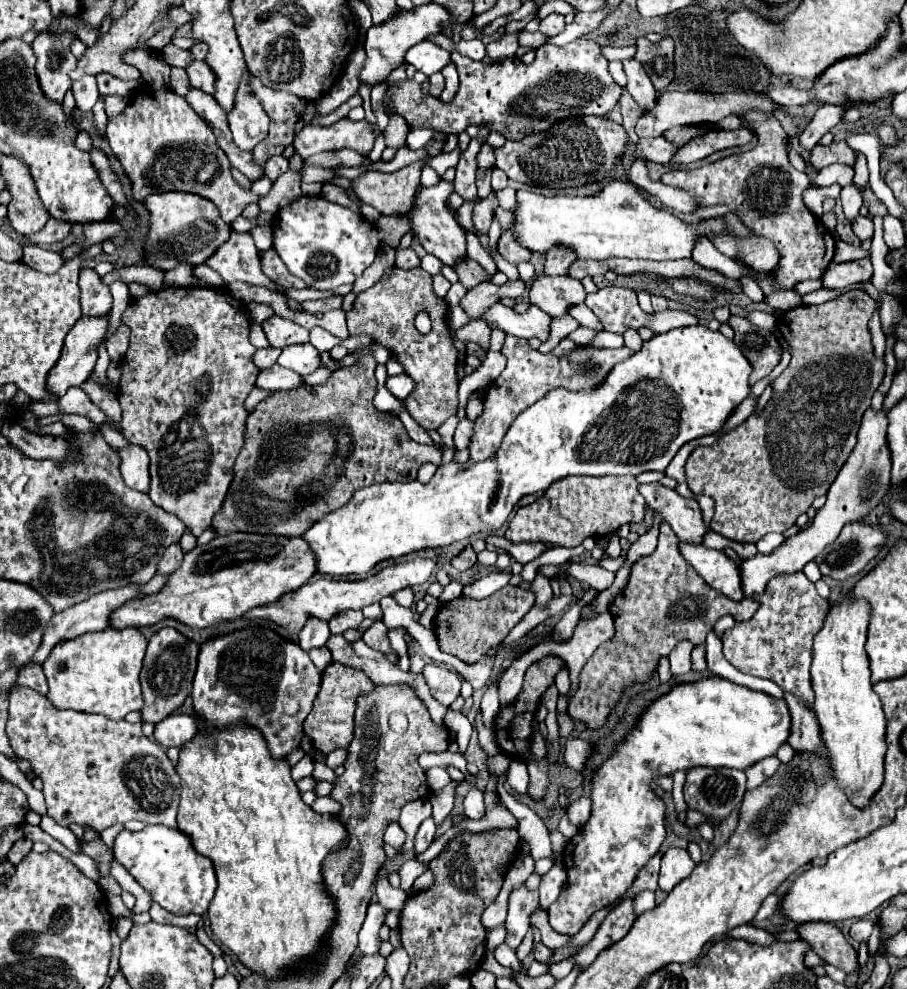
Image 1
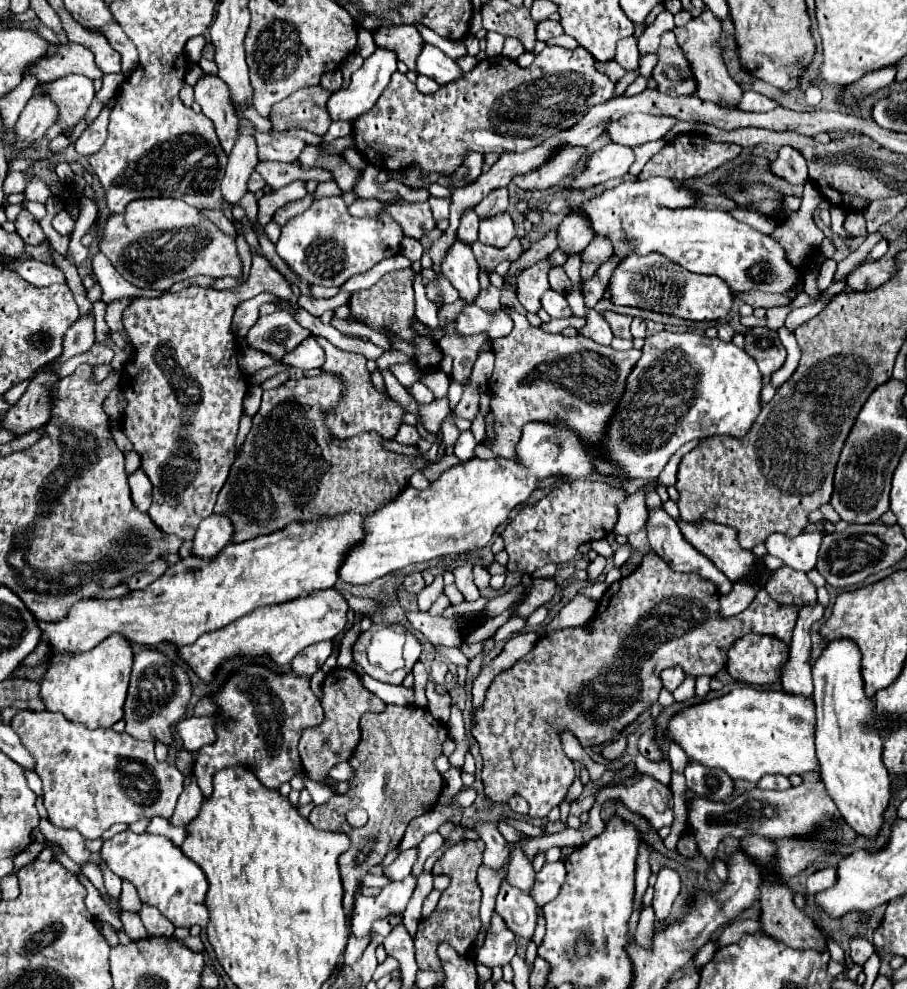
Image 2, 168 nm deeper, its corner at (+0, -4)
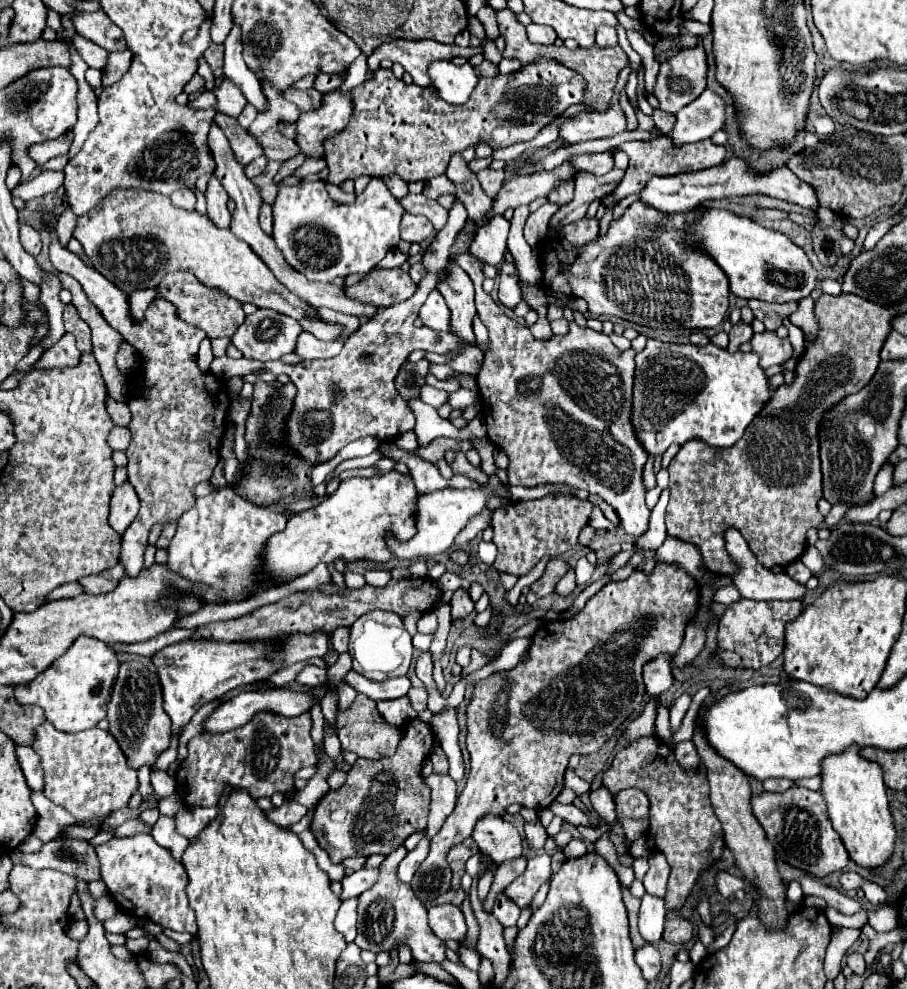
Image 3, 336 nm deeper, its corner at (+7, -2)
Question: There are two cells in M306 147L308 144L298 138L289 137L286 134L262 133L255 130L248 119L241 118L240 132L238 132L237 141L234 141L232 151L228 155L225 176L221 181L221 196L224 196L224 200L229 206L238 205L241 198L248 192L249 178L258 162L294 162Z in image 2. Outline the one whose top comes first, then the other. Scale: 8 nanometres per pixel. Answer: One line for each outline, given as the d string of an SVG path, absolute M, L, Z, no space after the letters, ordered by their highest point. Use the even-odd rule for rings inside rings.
M240 119L240 132L228 155L225 176L221 181L221 196L229 206L238 205L248 192L249 178L258 163L256 139L253 124L248 119Z
M253 130L253 137L256 139L258 162L294 162L308 147L306 142L286 134Z

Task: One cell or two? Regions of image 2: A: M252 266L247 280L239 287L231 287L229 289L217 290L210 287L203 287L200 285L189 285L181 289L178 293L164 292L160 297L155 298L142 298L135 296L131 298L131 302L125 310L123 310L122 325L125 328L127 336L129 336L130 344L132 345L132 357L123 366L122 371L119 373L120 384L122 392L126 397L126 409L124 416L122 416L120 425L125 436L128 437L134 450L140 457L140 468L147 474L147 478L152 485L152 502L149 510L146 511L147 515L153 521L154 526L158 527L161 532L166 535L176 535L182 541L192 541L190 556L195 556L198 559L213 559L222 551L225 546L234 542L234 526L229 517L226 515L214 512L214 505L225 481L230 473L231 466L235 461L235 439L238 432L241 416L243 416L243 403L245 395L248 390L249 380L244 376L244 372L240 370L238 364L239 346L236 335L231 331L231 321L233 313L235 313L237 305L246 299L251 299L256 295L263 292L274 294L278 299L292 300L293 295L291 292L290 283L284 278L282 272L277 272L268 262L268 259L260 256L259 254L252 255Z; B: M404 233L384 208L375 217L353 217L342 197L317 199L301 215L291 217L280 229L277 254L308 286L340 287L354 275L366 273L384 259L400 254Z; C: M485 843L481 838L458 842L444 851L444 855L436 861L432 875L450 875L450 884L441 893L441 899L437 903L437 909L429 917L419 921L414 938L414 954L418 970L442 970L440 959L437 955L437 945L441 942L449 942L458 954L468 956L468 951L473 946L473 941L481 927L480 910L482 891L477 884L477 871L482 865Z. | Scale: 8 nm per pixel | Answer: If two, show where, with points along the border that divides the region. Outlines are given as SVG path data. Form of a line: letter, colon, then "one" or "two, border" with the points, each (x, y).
A: two, border (214, 512), (206, 516), (196, 526), (192, 540)
B: one
C: one

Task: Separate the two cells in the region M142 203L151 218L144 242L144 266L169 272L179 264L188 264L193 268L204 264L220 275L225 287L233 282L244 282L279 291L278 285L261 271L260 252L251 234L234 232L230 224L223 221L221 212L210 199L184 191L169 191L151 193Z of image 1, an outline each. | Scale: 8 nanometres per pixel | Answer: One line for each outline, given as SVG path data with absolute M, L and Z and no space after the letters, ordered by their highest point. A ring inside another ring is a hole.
M169 191L151 193L142 201L150 214L150 230L144 242L146 252L144 266L169 272L179 264L198 267L213 256L220 245L223 245L231 235L230 224L225 223L221 212L201 195L184 191Z
M231 230L229 239L205 260L204 265L220 275L225 287L233 282L244 282L279 291L278 285L261 271L259 254L249 232L236 233Z

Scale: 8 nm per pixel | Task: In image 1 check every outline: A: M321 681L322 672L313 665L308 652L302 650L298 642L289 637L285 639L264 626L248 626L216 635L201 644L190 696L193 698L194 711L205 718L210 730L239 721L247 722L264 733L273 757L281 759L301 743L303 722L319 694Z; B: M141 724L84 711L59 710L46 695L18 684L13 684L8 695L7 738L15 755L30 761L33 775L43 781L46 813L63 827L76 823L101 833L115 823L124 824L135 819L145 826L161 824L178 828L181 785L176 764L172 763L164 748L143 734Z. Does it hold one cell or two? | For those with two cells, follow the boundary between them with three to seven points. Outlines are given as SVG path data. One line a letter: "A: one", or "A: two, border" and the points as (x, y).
A: one
B: one

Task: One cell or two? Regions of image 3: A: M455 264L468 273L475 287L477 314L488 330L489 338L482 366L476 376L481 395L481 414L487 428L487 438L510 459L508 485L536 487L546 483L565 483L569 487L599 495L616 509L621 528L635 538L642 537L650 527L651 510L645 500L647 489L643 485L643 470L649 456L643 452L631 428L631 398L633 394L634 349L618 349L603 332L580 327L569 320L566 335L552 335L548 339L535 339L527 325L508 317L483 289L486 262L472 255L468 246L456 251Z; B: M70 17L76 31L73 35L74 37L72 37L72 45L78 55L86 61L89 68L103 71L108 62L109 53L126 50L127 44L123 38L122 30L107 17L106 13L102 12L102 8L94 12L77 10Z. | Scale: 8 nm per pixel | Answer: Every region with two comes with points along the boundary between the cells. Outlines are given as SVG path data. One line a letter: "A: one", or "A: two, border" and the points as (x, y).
A: one
B: two, border (76, 32), (101, 46), (108, 53)

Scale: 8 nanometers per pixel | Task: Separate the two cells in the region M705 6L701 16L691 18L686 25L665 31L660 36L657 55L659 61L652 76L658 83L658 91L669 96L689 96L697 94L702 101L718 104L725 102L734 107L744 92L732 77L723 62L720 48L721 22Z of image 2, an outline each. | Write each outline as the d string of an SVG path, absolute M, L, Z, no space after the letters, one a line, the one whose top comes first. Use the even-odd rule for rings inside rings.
M705 6L701 16L691 18L686 25L673 28L673 34L677 43L681 46L681 50L685 53L687 60L691 66L691 71L697 82L696 94L702 101L708 101L718 104L725 102L727 107L734 107L739 99L742 99L744 92L732 77L725 63L723 62L722 52L720 48L721 22L718 21L712 11Z
M665 31L660 38L656 53L659 61L652 73L658 83L657 90L663 94L677 97L696 94L696 79L673 31Z

